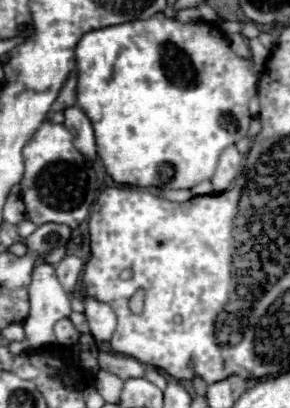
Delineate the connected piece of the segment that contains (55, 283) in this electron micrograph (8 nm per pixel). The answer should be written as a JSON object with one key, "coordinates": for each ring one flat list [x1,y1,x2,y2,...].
{"coordinates":[[38,263,32,271,32,283,30,283,30,315,24,321,24,331,26,331,24,351,56,345,54,323,68,317,70,313,72,313,72,307,70,307,70,301,56,277,56,269,50,263]]}

